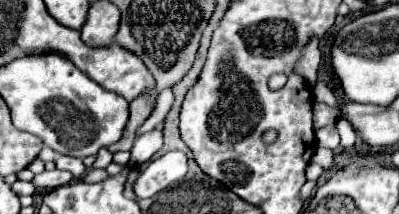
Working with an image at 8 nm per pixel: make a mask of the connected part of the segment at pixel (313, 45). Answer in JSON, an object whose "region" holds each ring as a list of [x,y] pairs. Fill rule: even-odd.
{"region":[[[311,39],[311,43],[307,45],[307,49],[303,51],[303,59],[299,61],[297,69],[303,75],[303,79],[313,87],[315,85],[315,77],[317,77],[317,67],[321,61],[321,51],[319,51],[319,43],[315,39]]]}

